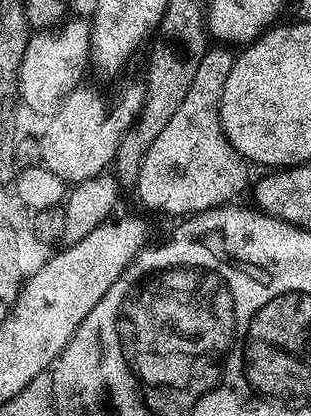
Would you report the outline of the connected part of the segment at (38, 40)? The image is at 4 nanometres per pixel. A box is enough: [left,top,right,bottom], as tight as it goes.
[23,19,91,111]

